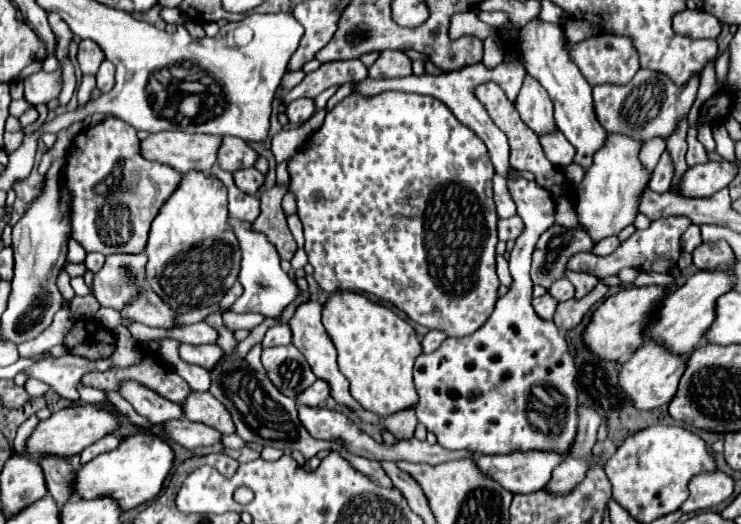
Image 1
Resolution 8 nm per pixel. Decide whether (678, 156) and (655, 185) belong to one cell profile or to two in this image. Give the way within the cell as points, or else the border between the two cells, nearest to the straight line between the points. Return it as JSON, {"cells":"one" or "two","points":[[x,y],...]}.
{"cells":"two","points":[[666,149],[669,149],[670,157],[673,159],[674,164],[674,178],[671,182],[671,190]]}

